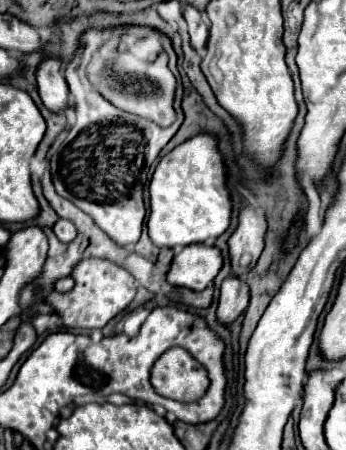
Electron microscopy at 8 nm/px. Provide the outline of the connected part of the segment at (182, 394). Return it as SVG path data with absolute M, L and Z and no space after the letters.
M173 347L153 365L151 383L163 397L193 403L209 389L209 375L183 347Z

